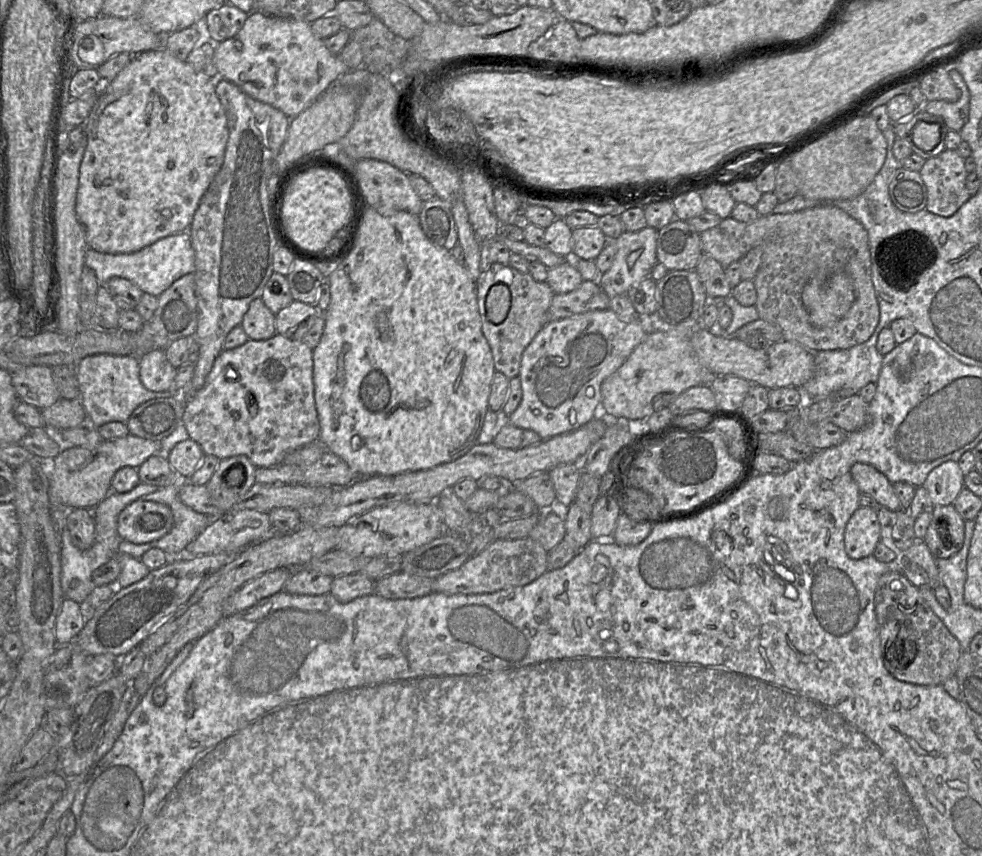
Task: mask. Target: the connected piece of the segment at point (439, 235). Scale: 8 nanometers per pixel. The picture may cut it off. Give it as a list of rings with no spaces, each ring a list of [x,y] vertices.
[[[435,196],[424,201],[418,217],[424,234],[433,244],[451,250],[458,243],[452,202],[445,202]]]

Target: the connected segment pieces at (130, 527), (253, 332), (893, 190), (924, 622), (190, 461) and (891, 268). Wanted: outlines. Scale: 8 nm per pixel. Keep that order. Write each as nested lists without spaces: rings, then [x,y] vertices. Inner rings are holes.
[[[136,500],[119,514],[117,531],[123,541],[146,544],[169,533],[173,524],[174,518],[169,506]]]
[[[260,298],[250,303],[240,326],[250,340],[267,340],[277,333],[275,314],[266,307]]]
[[[899,168],[889,184],[889,195],[902,212],[916,213],[926,209],[927,188],[919,172]]]
[[[888,572],[881,576],[875,591],[874,609],[879,626],[882,660],[893,677],[902,682],[931,686],[942,685],[949,677],[956,675],[958,660],[962,653],[960,643],[921,597],[919,587],[913,585],[903,573]],[[906,640],[914,642],[917,648],[917,654],[909,668],[899,666],[894,659],[896,651]]]
[[[188,438],[175,444],[167,460],[178,478],[189,479],[204,457],[201,447]]]
[[[905,231],[893,239],[887,239],[887,249],[881,251],[881,265],[882,274],[883,266],[886,266],[886,272],[896,282],[909,282],[911,272],[915,278],[916,273],[932,267],[929,237],[922,233],[922,238],[918,238],[912,235],[912,231]]]

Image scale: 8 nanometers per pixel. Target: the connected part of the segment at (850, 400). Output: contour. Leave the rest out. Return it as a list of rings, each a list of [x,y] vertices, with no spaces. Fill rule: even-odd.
[[[858,394],[849,397],[838,397],[829,420],[847,433],[863,428],[869,421],[868,403]]]

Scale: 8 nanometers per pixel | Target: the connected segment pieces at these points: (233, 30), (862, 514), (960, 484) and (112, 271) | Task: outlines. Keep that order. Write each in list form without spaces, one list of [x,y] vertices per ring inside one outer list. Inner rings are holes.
[[[224,3],[206,14],[208,33],[215,42],[222,42],[234,36],[242,28],[248,16],[249,13]]]
[[[860,506],[846,525],[844,544],[847,555],[852,559],[873,555],[880,539],[881,526],[877,510]]]
[[[955,461],[935,467],[922,485],[934,506],[951,505],[964,488],[964,474]]]
[[[182,231],[130,253],[111,254],[88,248],[85,254],[85,266],[95,272],[100,285],[106,285],[113,277],[121,277],[134,283],[143,292],[158,297],[177,279],[194,272],[195,252],[189,232]]]

